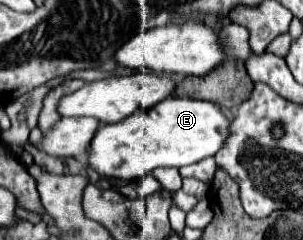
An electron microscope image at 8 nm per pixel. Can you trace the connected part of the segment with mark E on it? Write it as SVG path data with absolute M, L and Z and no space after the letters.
M167 97L155 107L141 107L127 119L103 125L97 129L89 143L87 167L105 177L115 179L143 179L157 167L183 167L197 163L205 157L213 157L229 137L231 119L215 103L187 99L187 97Z

